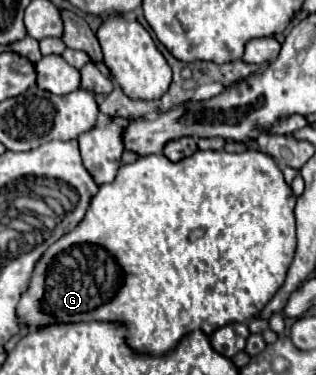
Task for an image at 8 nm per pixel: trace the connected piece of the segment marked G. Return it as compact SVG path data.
M247 149L243 153L227 153L227 151L195 151L195 155L171 163L165 155L145 155L139 157L135 163L121 165L119 173L113 183L101 185L99 193L93 197L91 207L87 215L83 217L83 223L63 235L57 243L53 243L47 249L47 255L37 263L35 275L31 279L31 287L21 295L17 315L19 323L27 323L29 327L43 327L47 323L79 323L79 321L125 321L127 323L127 343L139 351L149 355L163 355L171 347L177 345L177 341L195 331L201 329L205 335L215 333L219 327L225 327L227 323L245 323L251 317L259 315L271 295L283 285L287 267L291 265L293 253L295 253L295 203L297 197L291 189L291 185L285 181L283 171L275 163L275 159L263 151Z

